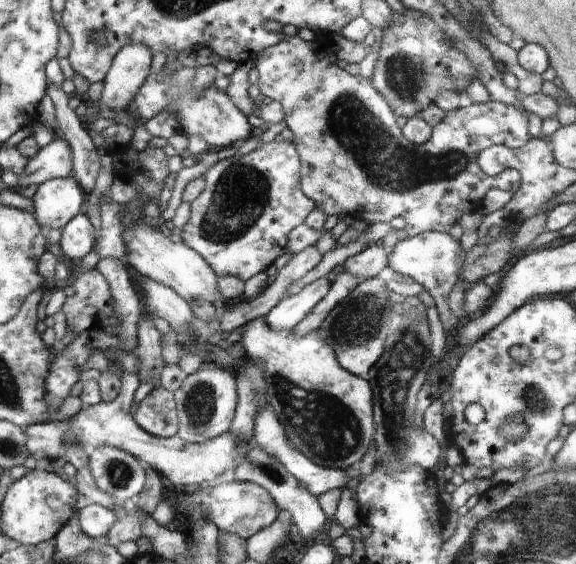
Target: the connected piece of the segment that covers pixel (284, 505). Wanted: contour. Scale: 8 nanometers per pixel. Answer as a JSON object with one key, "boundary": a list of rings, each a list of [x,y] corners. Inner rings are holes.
{"boundary":[[[254,438],[249,441],[248,445],[251,448],[246,454],[246,459],[234,470],[235,479],[258,484],[268,491],[277,508],[287,511],[291,515],[292,523],[297,525],[297,529],[304,539],[314,539],[316,535],[320,535],[329,519],[324,510],[320,508],[318,498],[301,488],[299,481],[280,463],[280,460],[266,453]]]}

